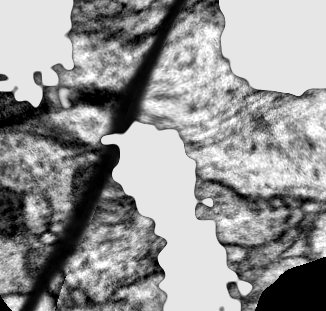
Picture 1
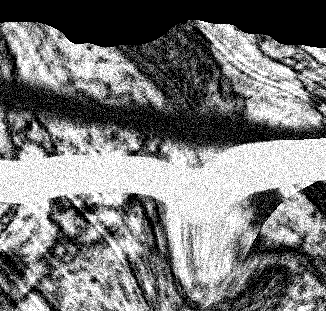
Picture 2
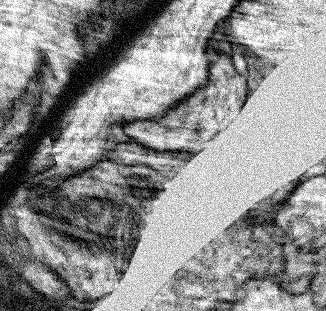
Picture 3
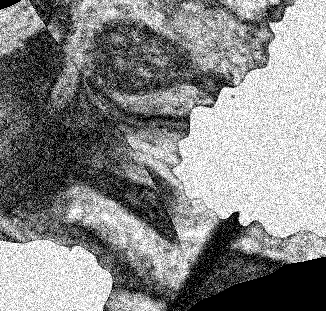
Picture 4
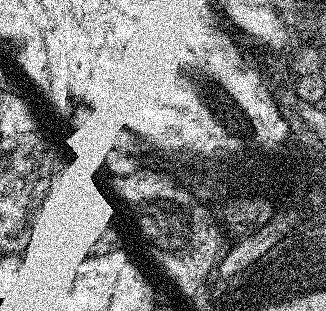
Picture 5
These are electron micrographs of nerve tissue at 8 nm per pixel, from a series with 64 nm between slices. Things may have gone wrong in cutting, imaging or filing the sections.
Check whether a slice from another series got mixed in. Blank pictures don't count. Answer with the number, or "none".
none

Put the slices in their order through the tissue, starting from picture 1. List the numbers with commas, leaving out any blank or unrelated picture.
1, 2, 3, 4, 5

